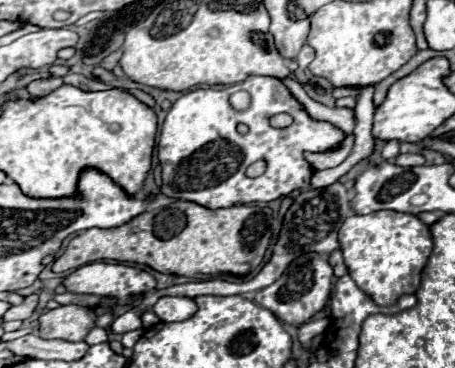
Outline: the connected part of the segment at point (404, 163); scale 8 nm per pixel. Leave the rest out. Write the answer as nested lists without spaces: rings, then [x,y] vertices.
[[[400,153],[394,159],[394,163],[400,165],[400,167],[414,167],[414,165],[422,165],[424,163],[424,157],[420,153]]]

